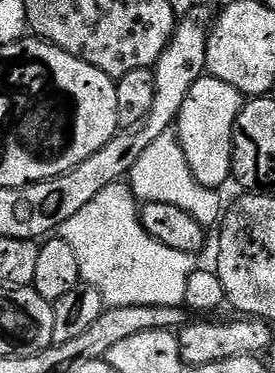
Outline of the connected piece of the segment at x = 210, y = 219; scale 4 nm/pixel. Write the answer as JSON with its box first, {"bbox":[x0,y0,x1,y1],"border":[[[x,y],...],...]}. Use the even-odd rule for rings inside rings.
{"bbox":[127,131,223,225],"border":[[[172,131],[164,132],[162,136],[155,138],[155,142],[151,142],[151,146],[147,146],[147,150],[143,150],[139,162],[135,162],[135,166],[129,171],[127,180],[128,183],[133,183],[135,195],[145,196],[141,198],[148,198],[155,202],[167,202],[171,206],[179,206],[179,210],[187,210],[187,214],[191,214],[203,225],[216,225],[223,215],[223,204],[221,208],[222,193],[203,186],[195,178],[195,174],[191,174],[191,166],[187,166],[187,158],[183,154],[181,143],[178,142]]]}

